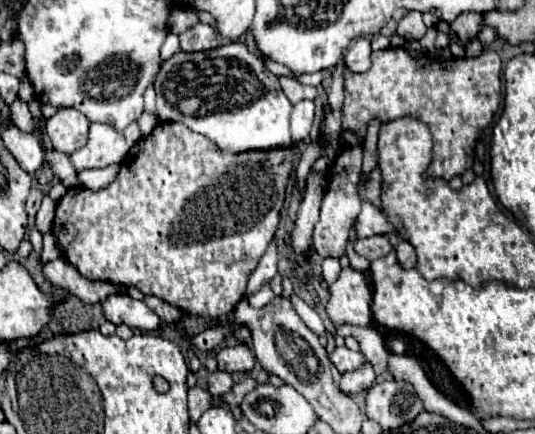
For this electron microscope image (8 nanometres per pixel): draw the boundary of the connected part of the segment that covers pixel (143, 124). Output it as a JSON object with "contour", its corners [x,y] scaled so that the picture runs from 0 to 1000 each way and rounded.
{"contour":[[[267,263],[260,276],[256,276],[256,286],[260,286],[260,295],[264,295],[264,313],[275,313],[282,300],[286,300],[286,290],[293,286],[293,267],[290,263]]]}

